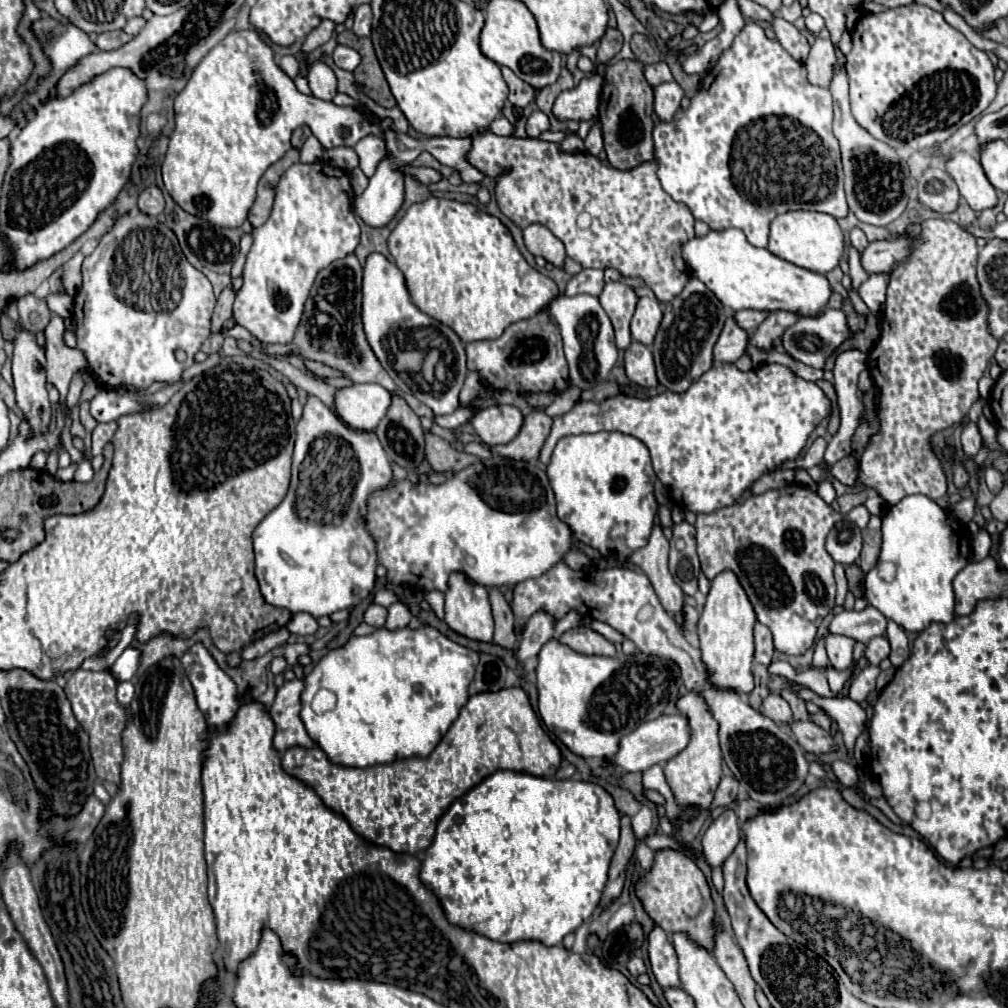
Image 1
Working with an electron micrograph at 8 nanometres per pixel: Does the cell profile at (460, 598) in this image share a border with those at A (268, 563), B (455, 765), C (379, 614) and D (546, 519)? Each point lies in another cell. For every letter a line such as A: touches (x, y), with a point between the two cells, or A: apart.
A: apart
B: apart
C: apart
D: touches (465, 576)

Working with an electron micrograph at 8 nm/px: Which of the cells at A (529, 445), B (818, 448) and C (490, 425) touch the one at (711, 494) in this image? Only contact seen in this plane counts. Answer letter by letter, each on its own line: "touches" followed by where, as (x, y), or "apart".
A: touches (541, 449)
B: touches (788, 460)
C: apart

